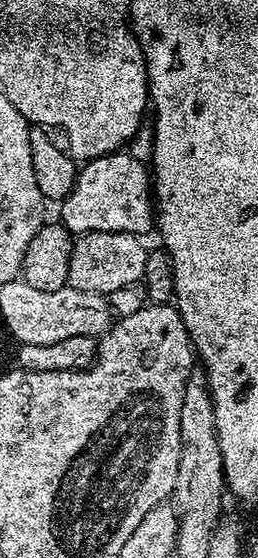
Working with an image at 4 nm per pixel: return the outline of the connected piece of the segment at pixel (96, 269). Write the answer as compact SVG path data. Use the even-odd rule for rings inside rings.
M94 232L79 235L72 243L68 285L82 292L109 295L140 282L144 277L148 250L135 234L122 232Z

